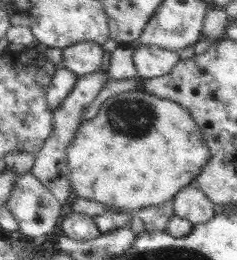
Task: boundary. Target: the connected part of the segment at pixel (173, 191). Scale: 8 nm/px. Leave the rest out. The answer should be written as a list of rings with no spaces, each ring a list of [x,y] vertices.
[[[143,88],[134,91],[124,92],[112,96],[108,101],[103,103],[101,110],[96,117],[89,120],[84,120],[78,128],[75,135],[75,140],[68,146],[67,158],[70,166],[70,181],[75,196],[80,196],[86,199],[93,199],[107,205],[109,209],[114,209],[116,212],[132,212],[139,211],[142,208],[152,205],[160,205],[167,201],[174,200],[174,197],[182,188],[195,183],[195,179],[203,172],[206,164],[211,160],[212,154],[209,145],[206,143],[205,133],[199,126],[199,123],[194,119],[194,116],[179,103],[166,99],[165,97],[156,97],[150,95]]]

